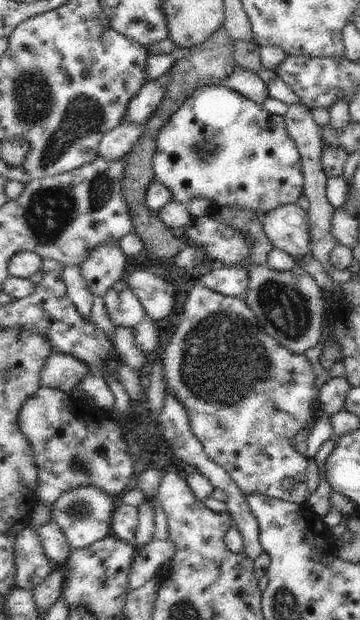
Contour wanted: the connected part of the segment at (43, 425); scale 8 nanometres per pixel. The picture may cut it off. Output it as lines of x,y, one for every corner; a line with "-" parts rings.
39,387
28,399
25,399
25,404
19,411
18,423
36,454
38,500
47,504
51,509
51,515
53,501
72,488
93,485
119,498
127,491
127,484
131,482
133,472
138,469
136,461
129,454
121,428
117,425
113,414
95,404
83,402
71,393

